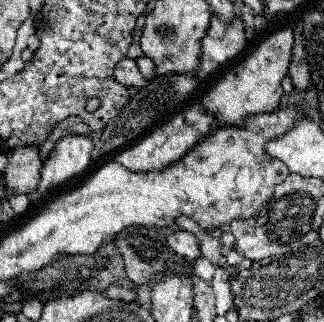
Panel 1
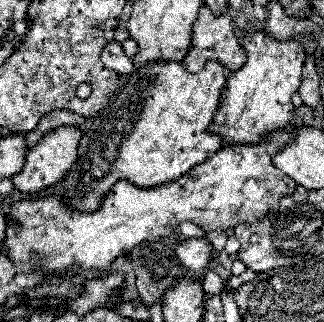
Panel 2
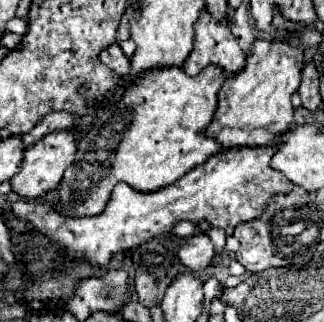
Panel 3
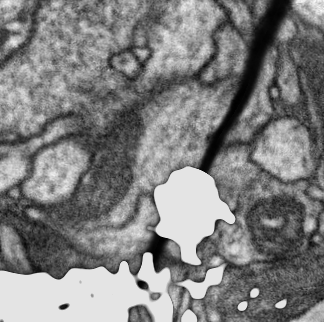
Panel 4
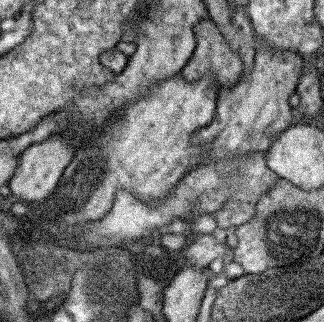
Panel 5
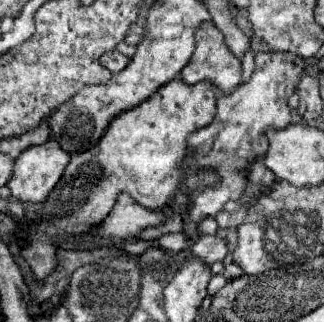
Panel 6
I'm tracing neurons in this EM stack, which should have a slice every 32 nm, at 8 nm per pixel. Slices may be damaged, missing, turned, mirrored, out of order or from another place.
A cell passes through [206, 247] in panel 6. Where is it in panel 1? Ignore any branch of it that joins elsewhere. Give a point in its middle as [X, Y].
[182, 242]

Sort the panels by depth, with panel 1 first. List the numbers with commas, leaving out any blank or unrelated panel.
1, 2, 3, 4, 5, 6

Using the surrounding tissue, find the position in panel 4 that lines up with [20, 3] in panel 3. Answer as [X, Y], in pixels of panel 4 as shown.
[24, 4]

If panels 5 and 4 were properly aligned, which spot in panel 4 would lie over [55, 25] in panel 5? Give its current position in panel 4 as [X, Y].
[60, 27]

